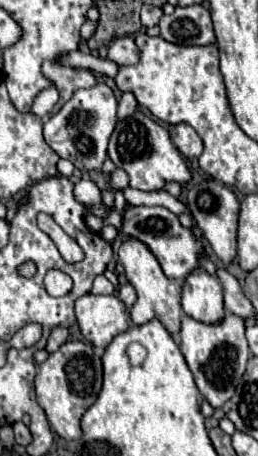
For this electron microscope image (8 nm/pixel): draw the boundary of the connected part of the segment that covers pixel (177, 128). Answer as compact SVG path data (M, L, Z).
M187 123L173 125L169 133L171 133L171 141L181 151L183 157L193 159L193 157L199 157L203 153L203 141L191 125L187 125Z

